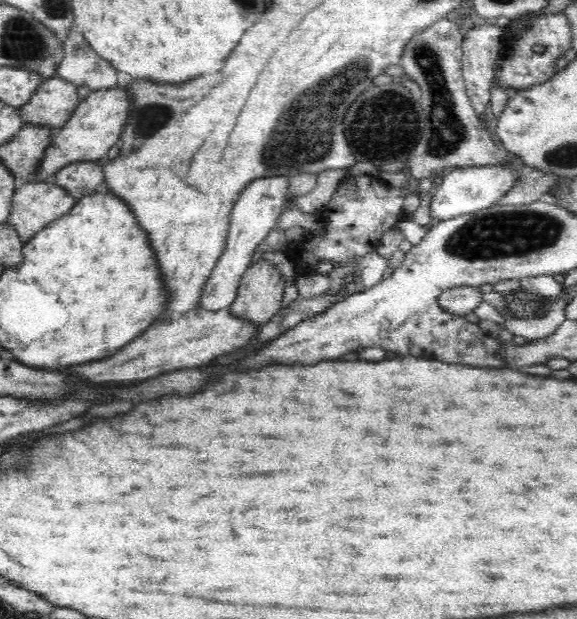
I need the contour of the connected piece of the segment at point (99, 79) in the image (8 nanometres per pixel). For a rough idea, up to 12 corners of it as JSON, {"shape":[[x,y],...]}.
{"shape":[[71,28],[60,79],[92,91],[119,84],[121,73]]}

